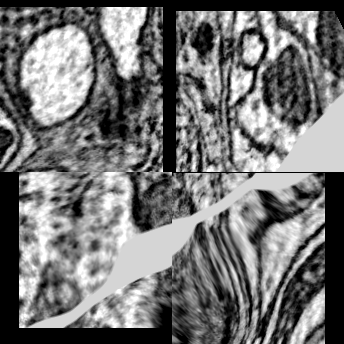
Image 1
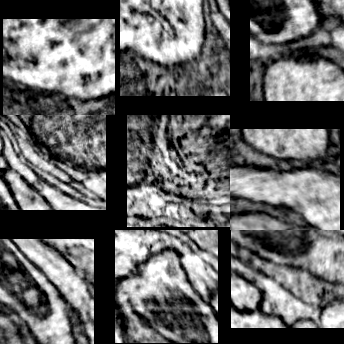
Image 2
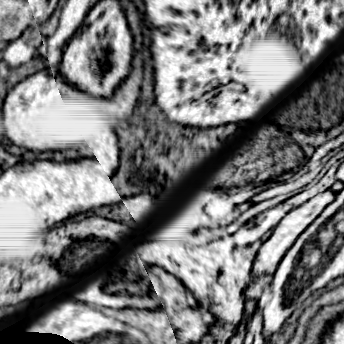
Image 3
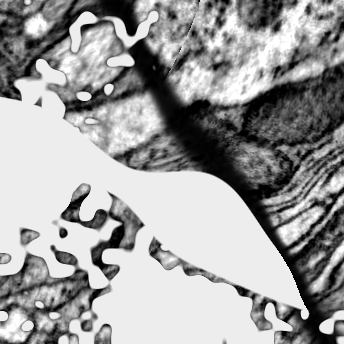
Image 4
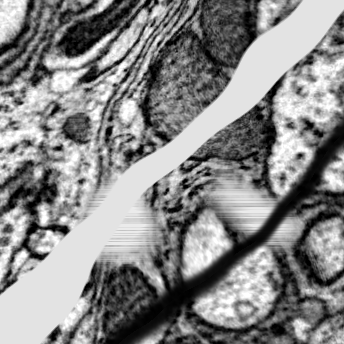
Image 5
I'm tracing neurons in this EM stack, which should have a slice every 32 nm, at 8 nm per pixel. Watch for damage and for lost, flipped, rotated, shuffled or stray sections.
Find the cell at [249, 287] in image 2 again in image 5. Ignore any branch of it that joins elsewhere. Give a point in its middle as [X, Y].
[45, 242]

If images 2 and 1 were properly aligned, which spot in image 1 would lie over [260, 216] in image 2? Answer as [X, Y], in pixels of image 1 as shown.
[156, 54]

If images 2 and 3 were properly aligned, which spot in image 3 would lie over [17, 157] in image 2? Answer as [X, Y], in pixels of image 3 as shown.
[318, 183]

